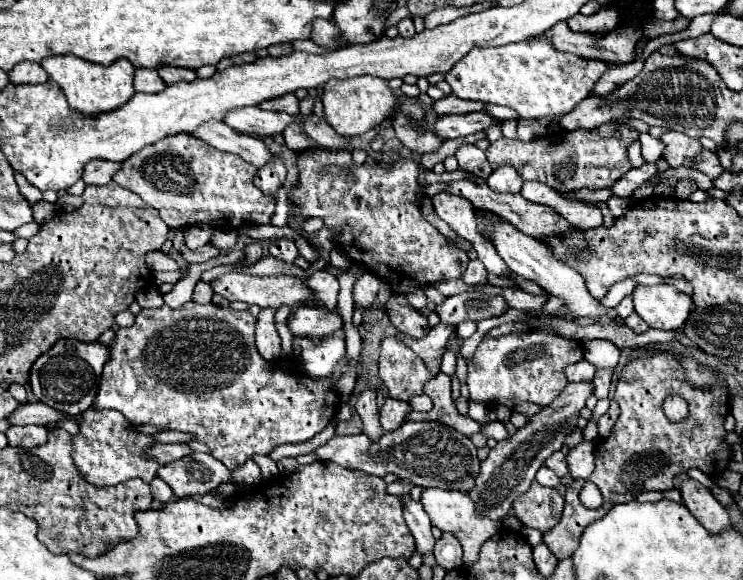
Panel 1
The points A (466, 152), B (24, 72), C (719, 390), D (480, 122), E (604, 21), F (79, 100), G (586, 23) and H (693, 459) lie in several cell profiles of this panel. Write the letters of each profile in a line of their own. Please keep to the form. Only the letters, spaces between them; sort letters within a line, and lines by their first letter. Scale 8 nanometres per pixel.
A
B
C H
D
E G
F

